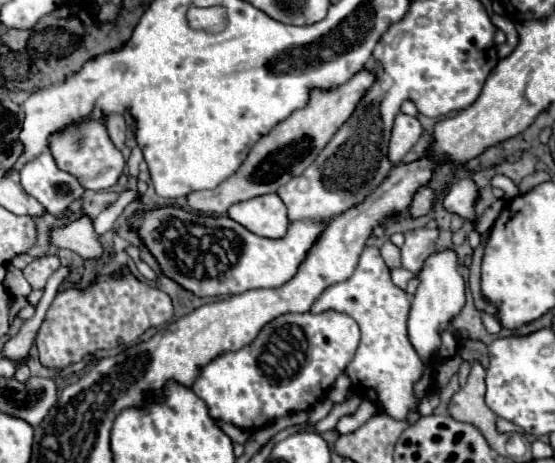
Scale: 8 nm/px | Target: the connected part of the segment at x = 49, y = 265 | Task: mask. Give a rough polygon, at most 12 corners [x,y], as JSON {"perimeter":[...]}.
{"perimeter":[[57,254],[31,262],[23,274],[31,284],[29,304],[41,300],[47,278],[61,266]]}

